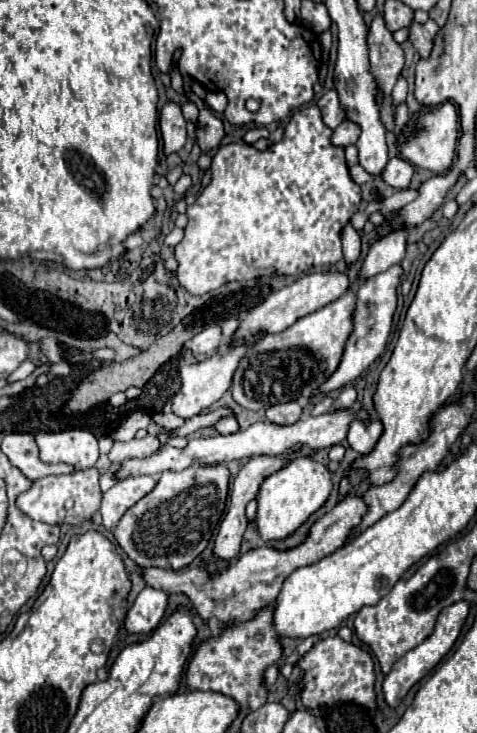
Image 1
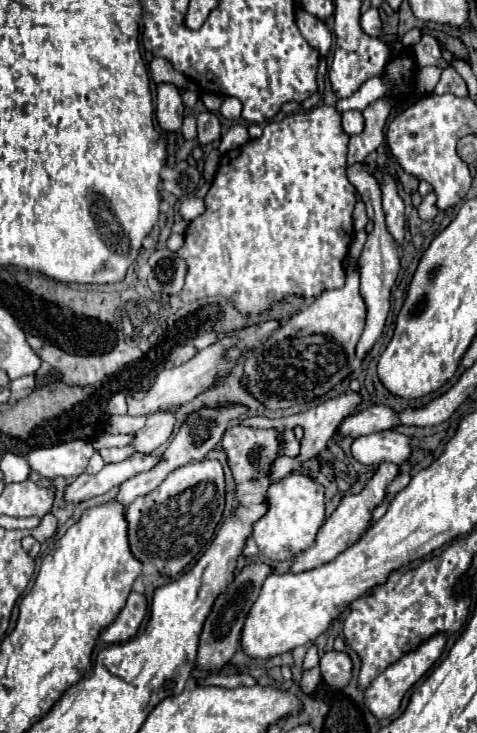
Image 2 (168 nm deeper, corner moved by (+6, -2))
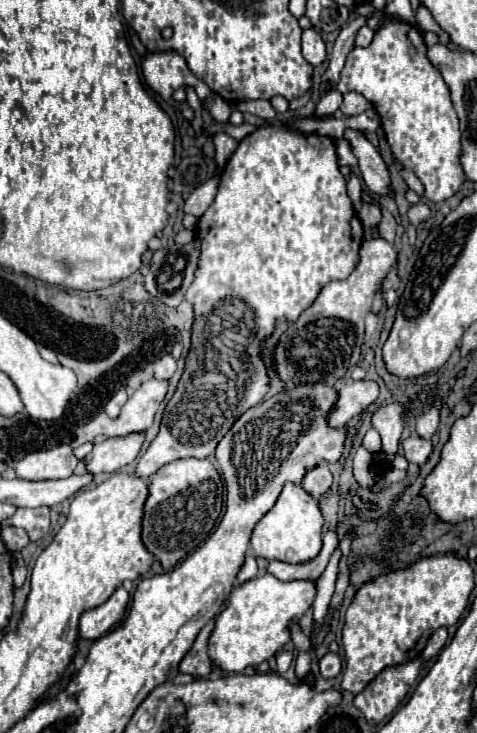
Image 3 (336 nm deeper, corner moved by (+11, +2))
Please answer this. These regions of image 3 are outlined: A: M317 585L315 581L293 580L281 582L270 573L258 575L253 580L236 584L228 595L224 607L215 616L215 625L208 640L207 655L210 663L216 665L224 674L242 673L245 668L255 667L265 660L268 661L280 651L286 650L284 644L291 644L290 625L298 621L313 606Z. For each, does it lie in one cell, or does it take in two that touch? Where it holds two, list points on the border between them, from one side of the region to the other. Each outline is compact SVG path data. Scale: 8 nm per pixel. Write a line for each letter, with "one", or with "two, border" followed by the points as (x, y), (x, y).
A: one

